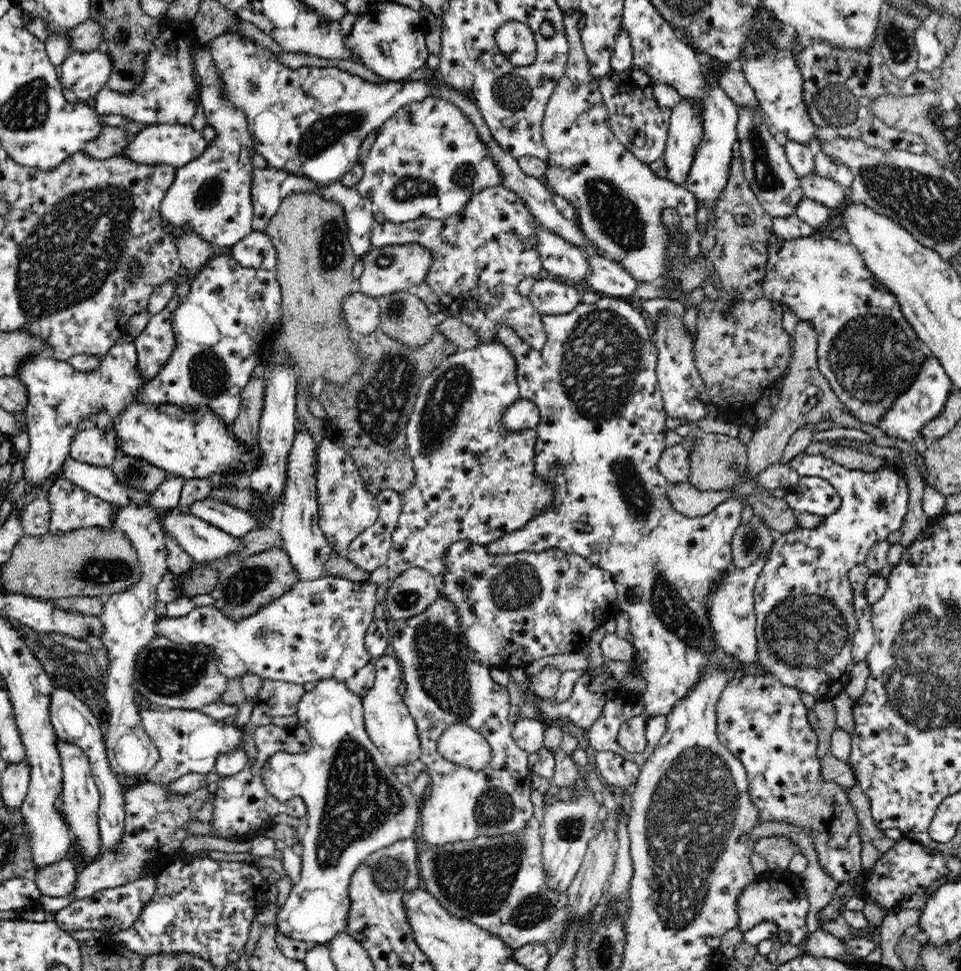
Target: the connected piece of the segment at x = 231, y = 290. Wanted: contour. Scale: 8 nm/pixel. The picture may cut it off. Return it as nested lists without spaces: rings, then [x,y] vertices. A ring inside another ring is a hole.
[[[230,254],[213,256],[200,268],[200,273],[191,283],[190,293],[185,296],[174,309],[171,320],[175,338],[174,350],[171,352],[170,358],[166,361],[166,364],[164,364],[164,368],[160,369],[160,372],[148,381],[146,386],[142,386],[142,390],[140,390],[140,394],[138,394],[138,401],[140,401],[141,404],[148,405],[175,405],[176,407],[182,407],[182,409],[186,409],[187,407],[192,407],[192,409],[208,407],[208,409],[222,421],[224,427],[232,428],[234,420],[241,414],[241,395],[243,394],[244,387],[248,385],[250,378],[253,376],[253,370],[265,360],[265,356],[272,349],[273,337],[281,328],[281,302],[280,283],[276,278],[274,270],[244,268],[242,265],[238,264]]]

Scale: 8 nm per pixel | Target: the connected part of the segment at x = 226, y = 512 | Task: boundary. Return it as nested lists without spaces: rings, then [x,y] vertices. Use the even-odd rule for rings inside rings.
[[[208,497],[194,502],[190,506],[190,514],[235,537],[244,536],[247,532],[258,529],[257,517],[252,511],[234,508]]]

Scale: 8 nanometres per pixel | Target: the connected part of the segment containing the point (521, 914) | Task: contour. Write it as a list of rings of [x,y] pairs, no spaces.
[[[536,820],[528,821],[517,833],[478,836],[474,840],[458,841],[436,848],[425,844],[418,853],[422,888],[434,896],[440,907],[444,907],[452,917],[476,924],[482,931],[491,932],[512,950],[518,950],[530,942],[546,944],[556,940],[560,945],[567,926],[565,921],[569,920],[568,894],[555,892],[547,884],[541,848],[541,825]]]

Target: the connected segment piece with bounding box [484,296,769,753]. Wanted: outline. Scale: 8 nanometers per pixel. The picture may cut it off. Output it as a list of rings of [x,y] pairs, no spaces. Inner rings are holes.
[[[601,296],[594,304],[582,303],[580,301],[574,310],[558,316],[541,314],[544,329],[546,329],[546,344],[542,350],[534,350],[528,346],[509,326],[500,322],[496,328],[496,339],[499,340],[507,349],[509,354],[514,357],[517,369],[517,382],[519,387],[520,399],[532,402],[538,411],[540,411],[540,420],[535,427],[537,440],[533,452],[534,472],[536,476],[542,478],[546,484],[551,486],[554,494],[554,506],[548,506],[544,514],[532,517],[524,527],[515,530],[490,542],[484,547],[492,555],[503,555],[504,553],[517,552],[542,552],[547,548],[560,548],[566,553],[577,554],[590,561],[592,564],[610,571],[613,574],[615,587],[617,588],[617,598],[619,608],[629,616],[629,632],[633,636],[633,646],[636,649],[637,659],[634,661],[634,671],[639,673],[646,680],[646,689],[642,695],[644,701],[644,712],[640,716],[630,718],[620,726],[618,730],[617,741],[624,750],[631,753],[642,752],[647,745],[645,737],[646,723],[651,716],[659,714],[667,715],[674,705],[693,687],[693,684],[699,681],[700,670],[706,667],[720,667],[728,671],[738,671],[738,674],[758,674],[765,675],[767,668],[761,666],[758,662],[753,664],[737,664],[731,654],[725,654],[722,649],[716,647],[713,640],[713,634],[709,621],[709,594],[713,584],[721,577],[721,572],[732,565],[732,538],[736,534],[736,528],[741,524],[741,513],[744,508],[744,500],[730,499],[714,508],[714,512],[706,516],[690,518],[680,512],[676,512],[673,505],[669,502],[669,496],[666,494],[670,483],[666,477],[659,472],[657,464],[666,449],[664,440],[666,440],[666,417],[665,407],[663,406],[662,392],[659,390],[658,376],[656,369],[657,350],[653,341],[650,340],[650,330],[648,319],[643,311],[633,305],[629,299],[613,298],[610,296]]]

